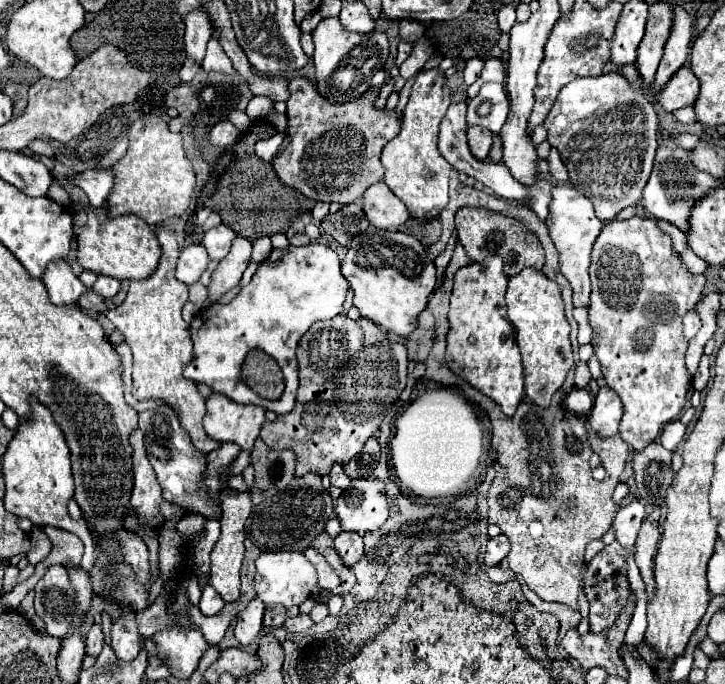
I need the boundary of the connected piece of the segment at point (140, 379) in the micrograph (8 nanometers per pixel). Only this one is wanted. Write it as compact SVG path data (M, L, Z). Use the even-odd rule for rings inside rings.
M155 226L155 234L161 246L161 258L157 270L153 272L153 280L133 280L129 284L129 292L121 306L113 310L103 310L103 314L115 324L115 328L125 336L133 352L133 396L137 400L145 398L161 398L179 410L181 426L191 436L193 444L203 454L209 454L220 448L221 442L207 436L203 430L205 416L205 398L199 394L197 384L181 374L183 364L191 358L191 334L189 324L183 320L181 310L187 300L187 286L175 278L175 264L179 256L179 246L175 240L175 232L165 226Z

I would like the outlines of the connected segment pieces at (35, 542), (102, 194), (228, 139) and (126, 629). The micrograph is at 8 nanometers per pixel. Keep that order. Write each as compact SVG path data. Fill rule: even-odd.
M33 526L29 536L31 536L31 550L27 554L27 560L31 564L39 564L51 552L51 540L47 538L47 534L41 526Z
M113 166L109 168L91 168L81 174L77 174L75 184L85 190L89 196L89 202L93 208L99 208L105 204L107 196L111 194L111 188L115 186L115 172Z
M223 120L223 122L219 122L219 124L213 126L213 130L211 130L211 142L217 144L217 146L229 146L231 142L235 142L239 138L239 134L241 132L231 122Z
M123 614L111 626L111 648L115 650L119 660L135 660L139 654L141 636L135 632L133 614Z

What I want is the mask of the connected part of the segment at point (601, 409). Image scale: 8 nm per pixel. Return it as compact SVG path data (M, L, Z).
M605 384L599 388L593 408L587 416L589 426L601 436L601 438L609 438L615 436L619 430L619 420L623 416L623 404L619 400L619 396Z

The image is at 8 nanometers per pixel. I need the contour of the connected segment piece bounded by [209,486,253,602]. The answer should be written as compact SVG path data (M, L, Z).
M225 486L219 494L221 498L221 508L223 508L223 514L221 514L221 536L211 552L211 578L209 578L209 584L217 590L217 594L225 600L225 602L235 602L239 598L239 568L241 568L241 562L243 562L243 556L245 556L245 546L243 546L243 540L245 540L245 532L243 532L243 524L245 520L249 518L251 514L251 498L249 498L249 492L237 492L229 486Z

